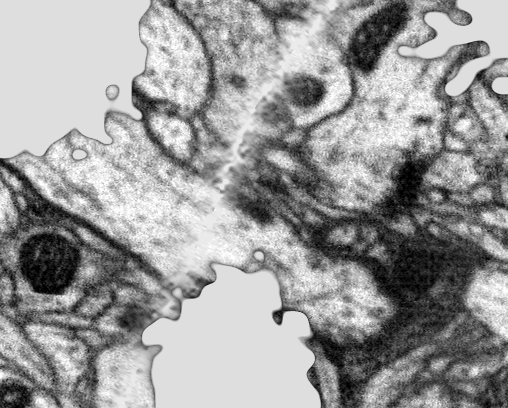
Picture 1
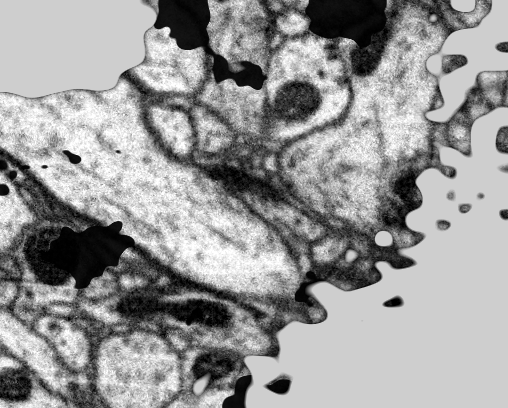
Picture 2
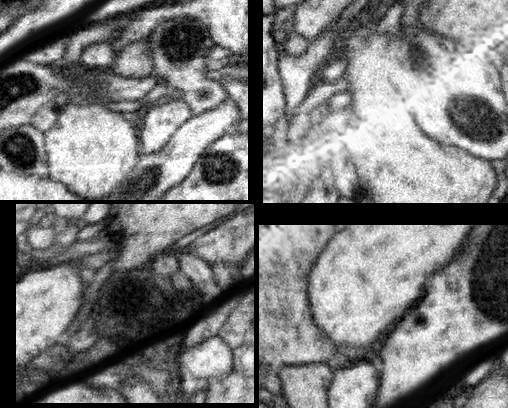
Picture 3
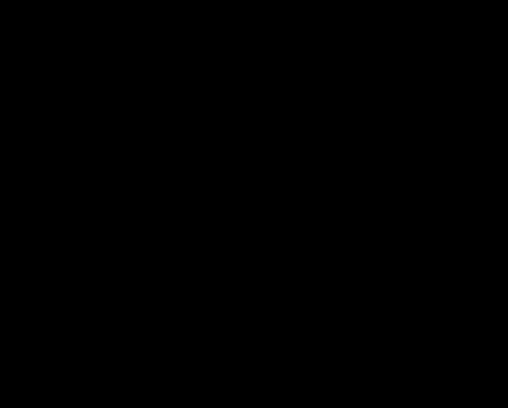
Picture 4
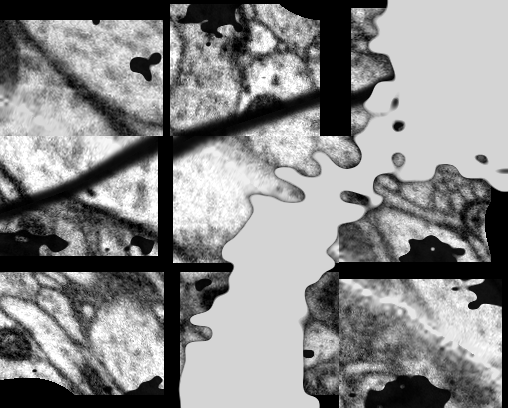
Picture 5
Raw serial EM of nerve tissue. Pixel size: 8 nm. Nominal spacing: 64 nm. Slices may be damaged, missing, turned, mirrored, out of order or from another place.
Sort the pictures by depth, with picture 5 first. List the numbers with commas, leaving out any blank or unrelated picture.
5, 3, 2, 1

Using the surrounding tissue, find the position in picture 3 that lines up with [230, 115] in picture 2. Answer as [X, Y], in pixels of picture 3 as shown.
[285, 368]

